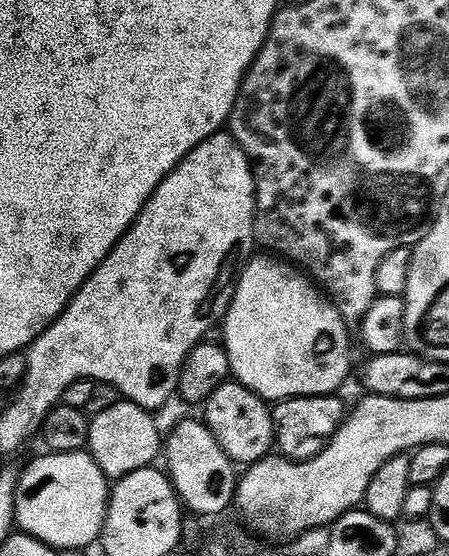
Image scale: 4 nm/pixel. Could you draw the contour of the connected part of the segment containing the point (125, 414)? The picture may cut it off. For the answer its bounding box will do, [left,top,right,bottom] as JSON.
[87,399,163,479]

